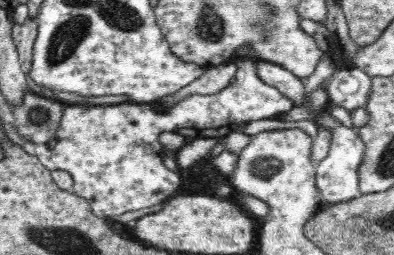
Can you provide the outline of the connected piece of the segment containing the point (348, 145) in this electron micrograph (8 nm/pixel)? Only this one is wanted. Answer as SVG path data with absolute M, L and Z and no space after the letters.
M330 107L316 109L309 114L319 129L327 130L331 134L331 146L328 156L316 164L315 183L319 192L319 199L325 205L332 206L342 202L352 202L361 195L358 179L358 165L364 154L364 145L358 136L356 128L350 128L338 121L330 112Z

